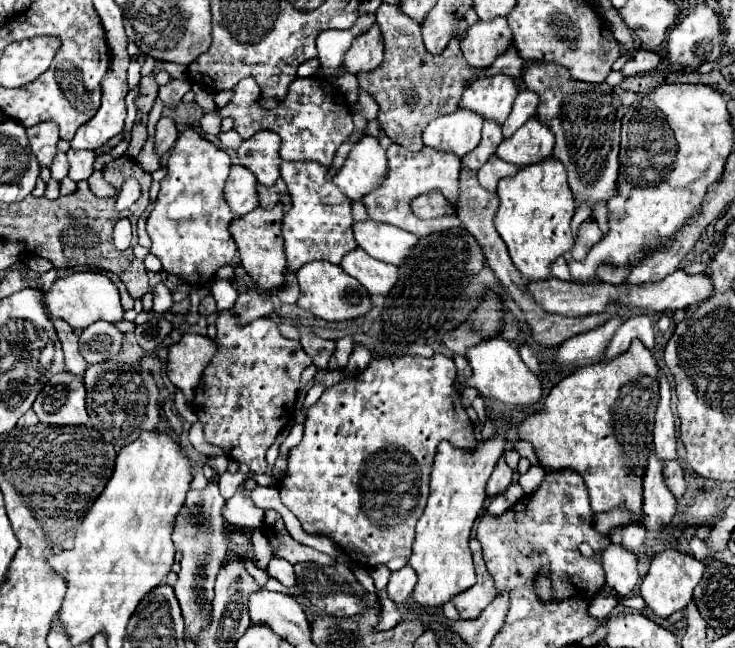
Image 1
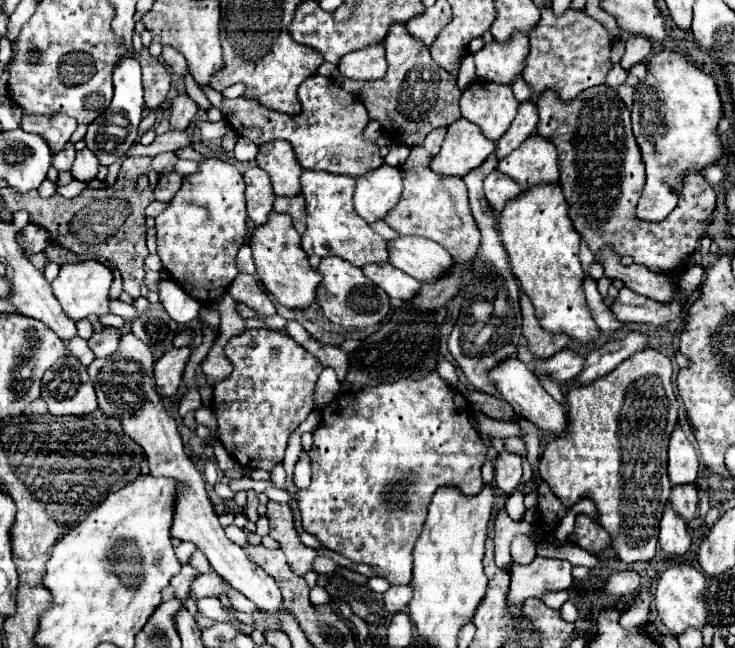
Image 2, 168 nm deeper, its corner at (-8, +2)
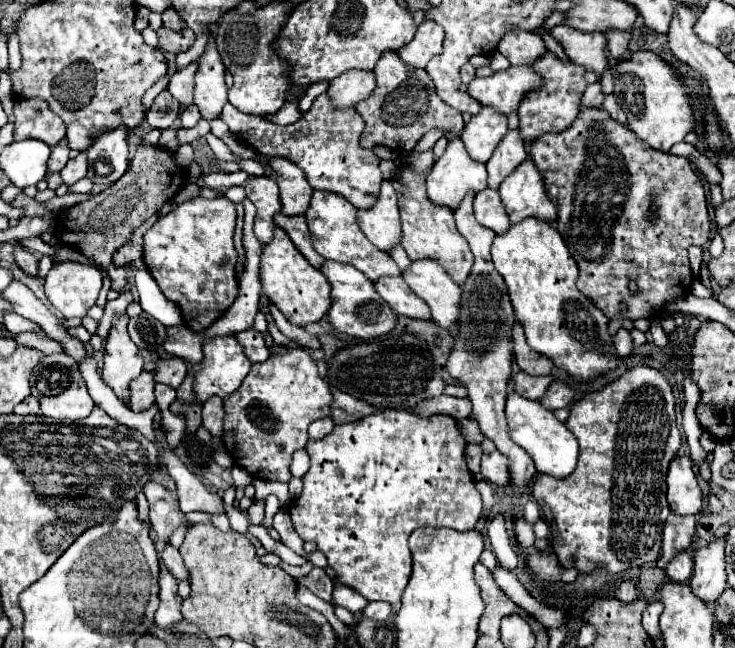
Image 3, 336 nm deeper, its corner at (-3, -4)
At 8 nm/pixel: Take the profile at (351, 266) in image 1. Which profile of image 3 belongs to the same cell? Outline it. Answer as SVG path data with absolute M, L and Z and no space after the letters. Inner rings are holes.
M401 276L381 278L381 282L375 282L375 290L395 310L395 314L417 320L431 320L429 306L407 286Z

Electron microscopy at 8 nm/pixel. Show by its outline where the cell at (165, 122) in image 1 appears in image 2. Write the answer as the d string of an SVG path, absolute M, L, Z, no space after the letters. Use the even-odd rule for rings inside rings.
M182 94L182 96L172 100L170 110L172 110L172 114L170 114L170 130L184 132L188 128L190 120L194 118L194 114L198 112L198 106L190 96Z

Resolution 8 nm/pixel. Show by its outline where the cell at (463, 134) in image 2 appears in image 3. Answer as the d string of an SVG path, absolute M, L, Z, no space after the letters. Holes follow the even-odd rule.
M453 138L449 142L445 154L437 160L431 174L427 176L427 196L429 196L429 200L433 204L457 210L461 200L469 192L479 194L485 188L487 188L487 170L485 170L485 166L479 166L479 162L471 162L471 158L467 158L467 150L465 150L463 142L459 138Z

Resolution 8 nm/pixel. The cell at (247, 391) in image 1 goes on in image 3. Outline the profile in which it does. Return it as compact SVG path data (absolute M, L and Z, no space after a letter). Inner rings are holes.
M285 348L281 354L253 364L239 390L225 398L223 444L233 462L253 478L289 482L293 452L305 448L311 422L331 416L331 404L329 384L319 376L311 356L303 348Z

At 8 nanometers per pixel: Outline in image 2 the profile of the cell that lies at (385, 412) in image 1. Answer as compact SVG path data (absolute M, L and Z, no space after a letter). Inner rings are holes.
M428 372L428 376L414 380L414 378L400 378L396 382L386 382L386 384L378 384L378 386L366 386L360 392L352 394L352 396L338 396L336 402L328 404L322 410L322 422L318 424L318 428L312 432L314 436L314 444L310 448L310 460L312 460L312 482L308 488L298 490L296 492L296 502L298 508L302 510L302 526L306 532L318 536L318 540L330 548L332 552L338 552L340 556L356 562L356 564L370 564L372 568L378 570L378 576L386 578L390 584L410 584L412 580L412 548L422 532L424 520L426 520L426 512L428 512L428 504L436 492L438 486L458 486L462 488L462 492L466 494L476 494L482 488L482 476L480 476L480 468L486 460L486 446L480 440L478 430L472 424L472 408L470 402L458 392L452 390L452 386L436 372Z

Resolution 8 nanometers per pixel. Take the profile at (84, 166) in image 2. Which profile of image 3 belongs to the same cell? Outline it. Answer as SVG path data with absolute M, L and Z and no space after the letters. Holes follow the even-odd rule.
M79 152L75 158L71 158L65 168L61 170L61 178L65 184L75 184L77 180L85 178L87 176L87 154L85 152Z

